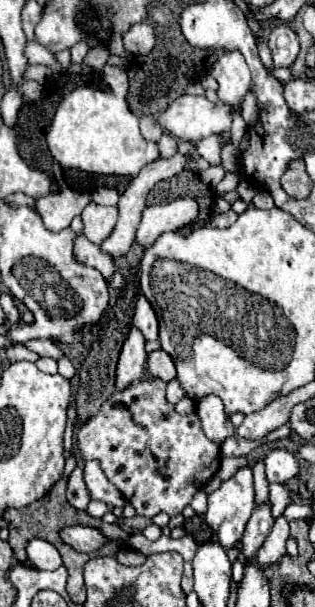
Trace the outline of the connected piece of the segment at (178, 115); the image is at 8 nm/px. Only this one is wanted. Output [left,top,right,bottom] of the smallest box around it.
[158,95,240,141]

